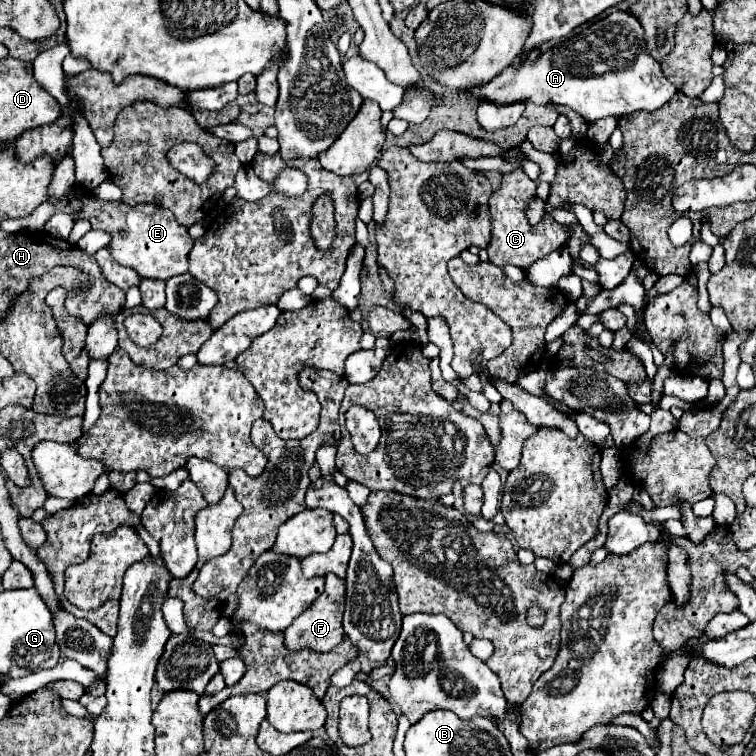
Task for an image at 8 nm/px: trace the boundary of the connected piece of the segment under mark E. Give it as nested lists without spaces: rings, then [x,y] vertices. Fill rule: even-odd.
[[[83,191],[81,201],[83,201],[83,213],[77,215],[75,219],[87,219],[91,221],[93,229],[109,231],[113,235],[109,251],[121,265],[135,269],[141,277],[163,281],[187,271],[187,257],[195,241],[191,239],[189,229],[179,225],[175,215],[171,215],[171,211],[155,205],[131,207],[127,203],[109,203],[97,199],[93,193],[87,191]]]

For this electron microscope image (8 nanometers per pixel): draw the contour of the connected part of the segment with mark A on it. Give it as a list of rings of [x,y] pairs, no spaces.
[[[613,11],[611,15],[603,19],[593,19],[581,27],[581,33],[569,39],[559,41],[555,47],[549,51],[541,53],[535,61],[521,61],[511,67],[507,67],[503,73],[499,73],[495,79],[485,83],[483,87],[471,87],[467,89],[469,95],[475,99],[491,101],[497,105],[511,105],[519,101],[531,101],[535,105],[565,105],[577,111],[587,123],[603,117],[623,117],[627,113],[645,109],[645,111],[655,111],[663,107],[673,95],[675,95],[675,85],[665,79],[661,65],[643,51],[643,27],[639,21],[627,13],[627,11]]]

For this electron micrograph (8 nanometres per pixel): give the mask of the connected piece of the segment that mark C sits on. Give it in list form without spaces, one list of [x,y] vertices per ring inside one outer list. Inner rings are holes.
[[[517,167],[511,173],[501,175],[501,187],[491,195],[489,199],[489,209],[491,209],[491,229],[493,229],[493,239],[487,247],[489,251],[489,261],[493,265],[517,265],[517,267],[527,267],[527,263],[533,263],[535,259],[549,255],[551,251],[565,247],[571,231],[563,225],[559,225],[551,213],[543,215],[539,225],[531,225],[525,215],[525,207],[537,197],[537,181],[531,181],[521,167]]]

